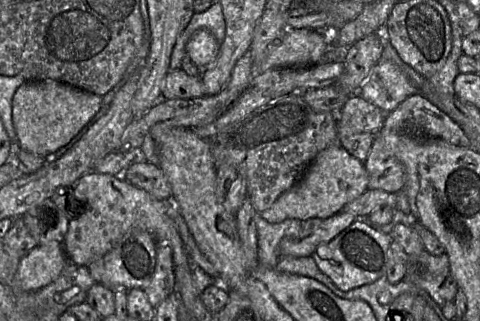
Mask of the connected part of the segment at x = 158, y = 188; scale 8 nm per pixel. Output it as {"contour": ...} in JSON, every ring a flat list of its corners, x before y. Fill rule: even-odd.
{"contour":[[148,161,131,164,124,171,123,178,159,200,169,198,172,195,171,185,164,172,159,165]]}

